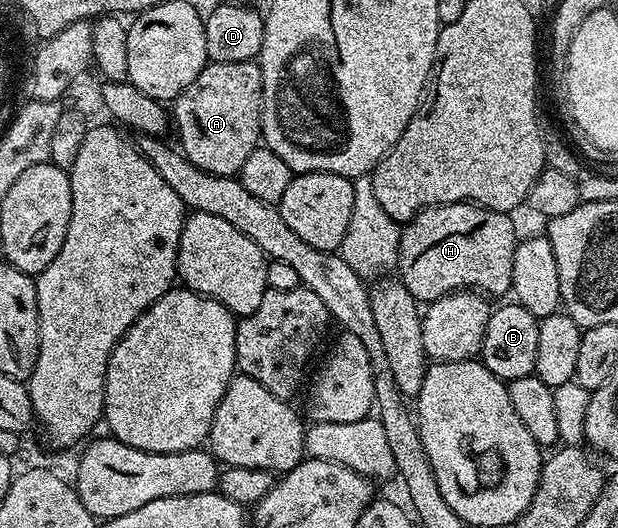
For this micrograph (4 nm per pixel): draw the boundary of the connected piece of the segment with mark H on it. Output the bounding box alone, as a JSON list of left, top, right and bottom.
[398,202,517,304]

